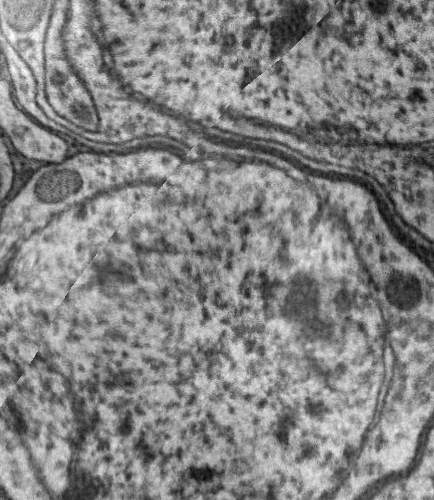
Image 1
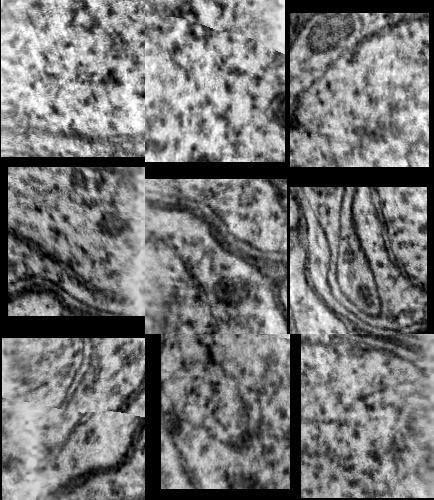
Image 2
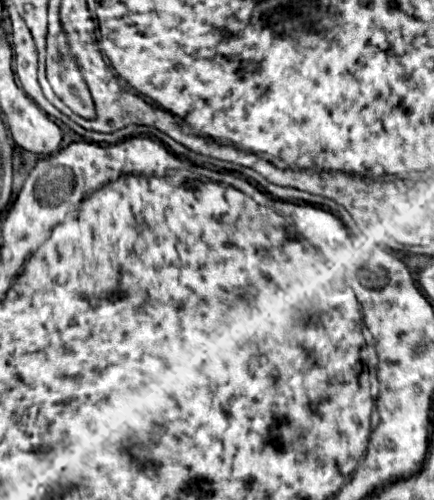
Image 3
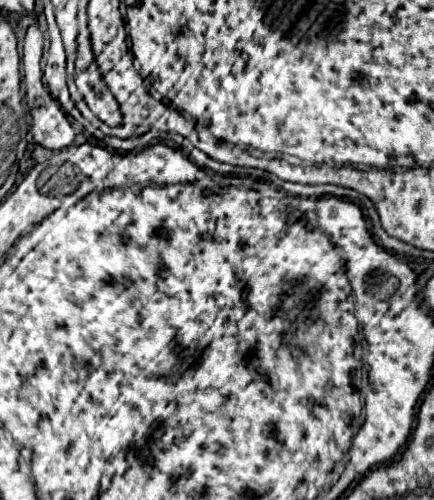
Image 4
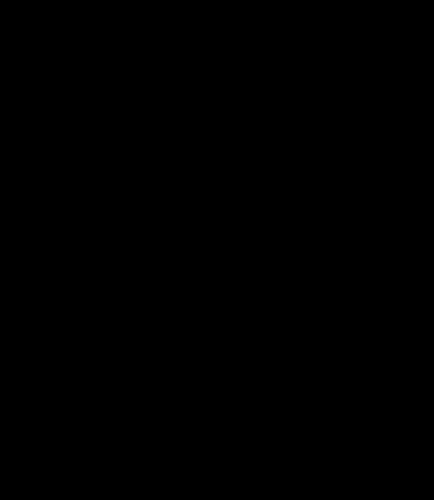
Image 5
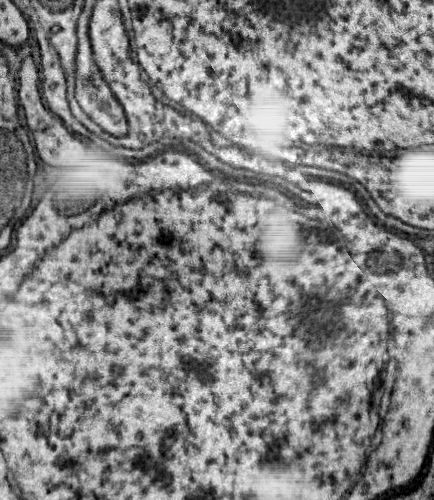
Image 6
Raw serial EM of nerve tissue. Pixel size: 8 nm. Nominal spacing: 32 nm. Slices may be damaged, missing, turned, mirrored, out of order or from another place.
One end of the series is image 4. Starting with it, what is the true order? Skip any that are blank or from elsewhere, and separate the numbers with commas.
4, 6, 3, 2, 1

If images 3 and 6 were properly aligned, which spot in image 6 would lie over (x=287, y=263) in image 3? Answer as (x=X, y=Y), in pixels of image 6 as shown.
(x=316, y=265)

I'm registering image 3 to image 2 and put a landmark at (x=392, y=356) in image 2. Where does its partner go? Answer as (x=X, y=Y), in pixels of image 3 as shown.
(x=230, y=189)

